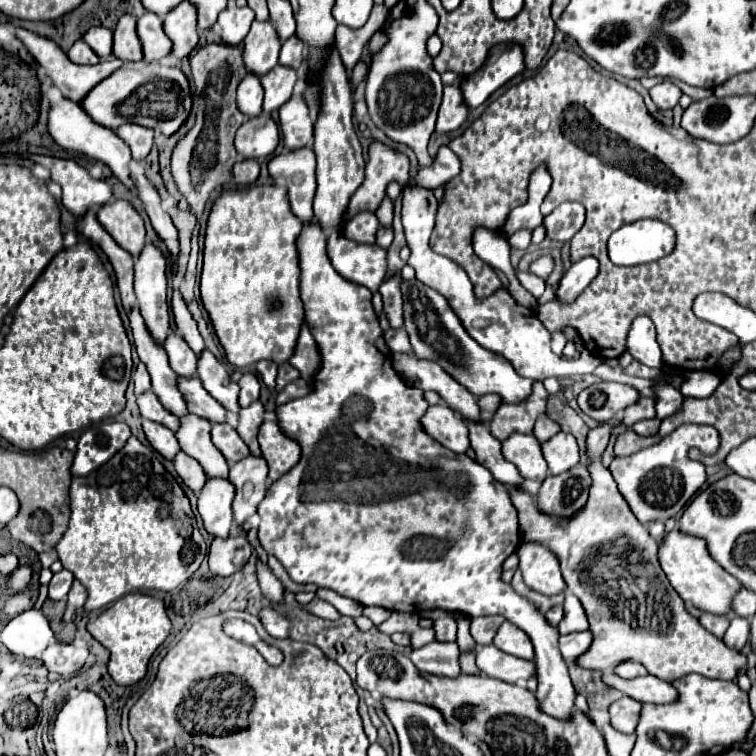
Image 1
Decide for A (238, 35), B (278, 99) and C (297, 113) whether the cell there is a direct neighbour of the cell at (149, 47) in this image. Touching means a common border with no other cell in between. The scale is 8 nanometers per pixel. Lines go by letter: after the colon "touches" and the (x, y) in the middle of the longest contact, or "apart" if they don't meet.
A: apart
B: apart
C: apart

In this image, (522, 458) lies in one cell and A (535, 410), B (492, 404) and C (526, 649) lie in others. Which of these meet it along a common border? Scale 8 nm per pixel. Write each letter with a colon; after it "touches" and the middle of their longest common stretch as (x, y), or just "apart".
A: touches (516, 432)
B: apart
C: apart

